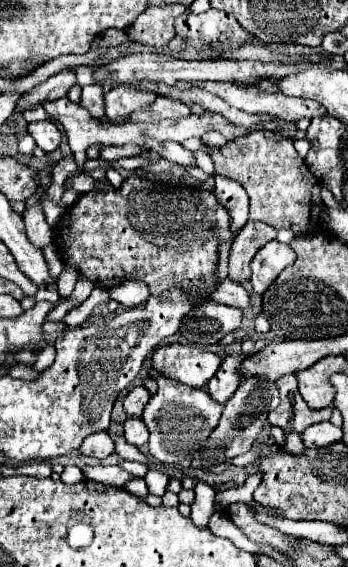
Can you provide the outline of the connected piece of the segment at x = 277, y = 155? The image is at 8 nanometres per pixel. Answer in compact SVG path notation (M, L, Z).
M252 131L250 135L238 137L226 143L224 147L212 147L212 145L206 145L206 147L210 149L208 155L214 161L216 173L232 177L244 185L250 197L250 219L252 221L262 221L276 229L292 229L294 235L306 235L306 233L314 233L316 229L320 229L322 225L320 217L326 209L320 197L322 185L318 179L314 179L314 175L310 175L310 169L306 167L304 159L296 155L296 149L290 139L274 139L274 135L266 135L264 131Z

